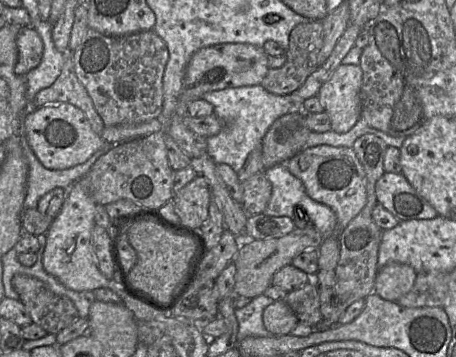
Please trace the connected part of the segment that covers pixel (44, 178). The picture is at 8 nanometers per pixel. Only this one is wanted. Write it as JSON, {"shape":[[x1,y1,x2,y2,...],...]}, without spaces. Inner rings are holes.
{"shape":[[23,137,21,146,28,164,27,192,24,201,24,210,36,208,40,199,56,188,69,189,76,181,82,178,92,168,94,163,112,146,106,146,94,153,86,162,64,170,49,170,38,160,32,149]]}

